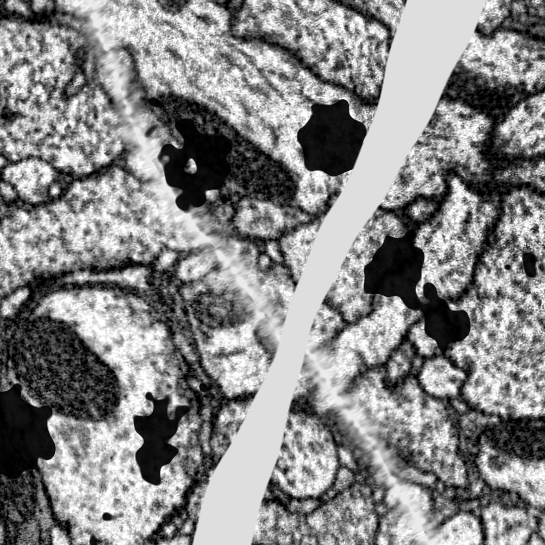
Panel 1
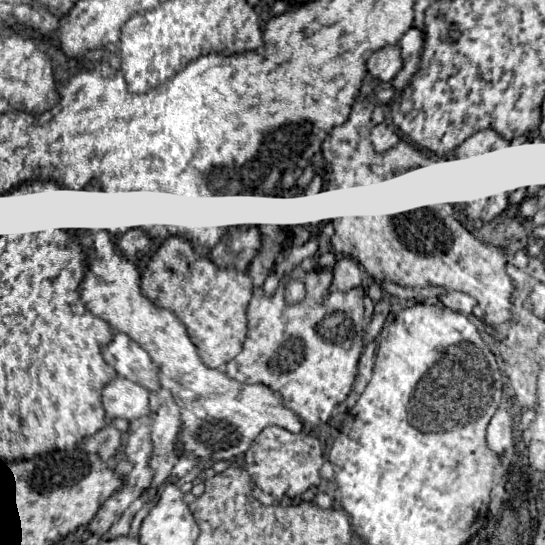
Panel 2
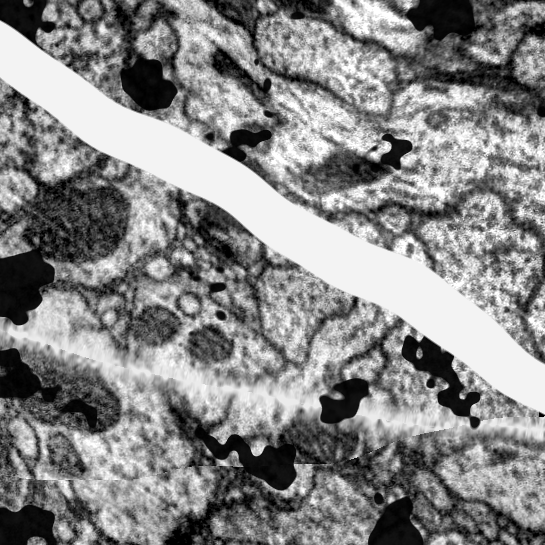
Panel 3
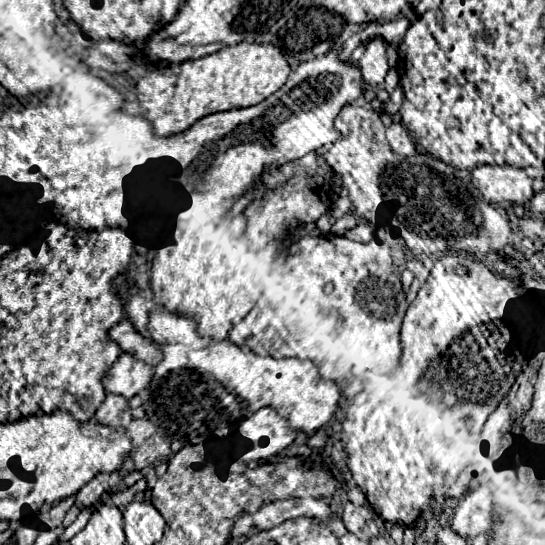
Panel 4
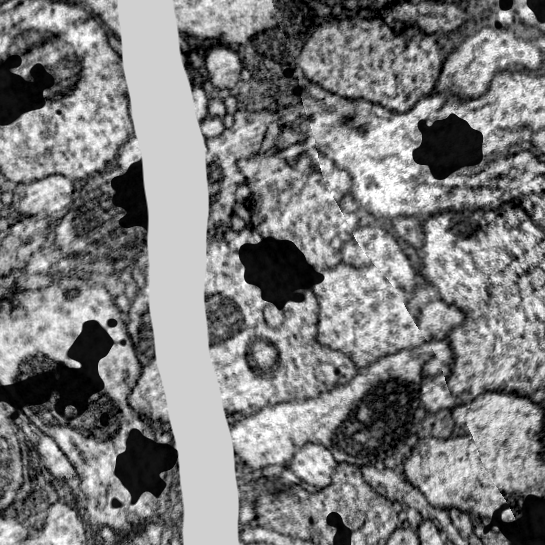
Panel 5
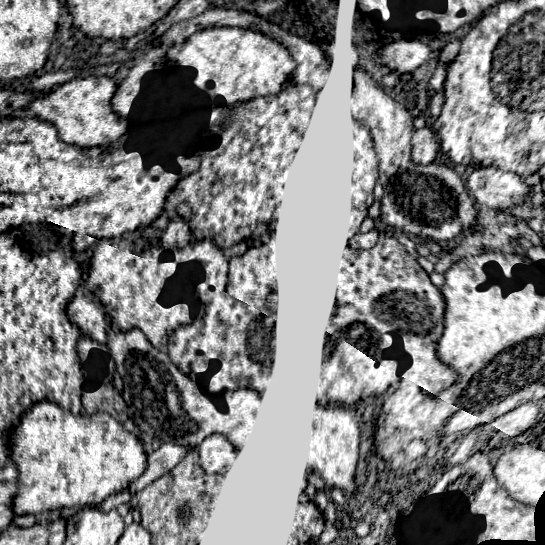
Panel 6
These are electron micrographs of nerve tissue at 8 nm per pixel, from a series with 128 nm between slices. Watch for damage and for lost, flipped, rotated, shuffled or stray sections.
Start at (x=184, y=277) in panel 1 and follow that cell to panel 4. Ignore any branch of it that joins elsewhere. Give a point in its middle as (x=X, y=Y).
(x=363, y=233)

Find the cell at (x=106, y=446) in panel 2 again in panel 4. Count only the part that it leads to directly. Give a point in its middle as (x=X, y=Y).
(x=114, y=413)

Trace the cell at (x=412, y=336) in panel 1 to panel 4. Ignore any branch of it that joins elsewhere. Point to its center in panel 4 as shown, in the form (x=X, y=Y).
(x=132, y=343)

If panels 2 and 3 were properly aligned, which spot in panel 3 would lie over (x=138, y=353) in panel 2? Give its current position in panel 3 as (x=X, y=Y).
(x=360, y=356)

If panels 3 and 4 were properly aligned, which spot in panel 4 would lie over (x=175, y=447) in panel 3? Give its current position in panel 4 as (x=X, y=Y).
(x=353, y=403)

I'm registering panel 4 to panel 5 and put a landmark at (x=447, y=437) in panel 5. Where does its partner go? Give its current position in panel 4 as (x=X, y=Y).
(x=107, y=420)

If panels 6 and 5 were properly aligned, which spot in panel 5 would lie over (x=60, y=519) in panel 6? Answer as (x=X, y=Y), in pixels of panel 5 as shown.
(x=469, y=525)

